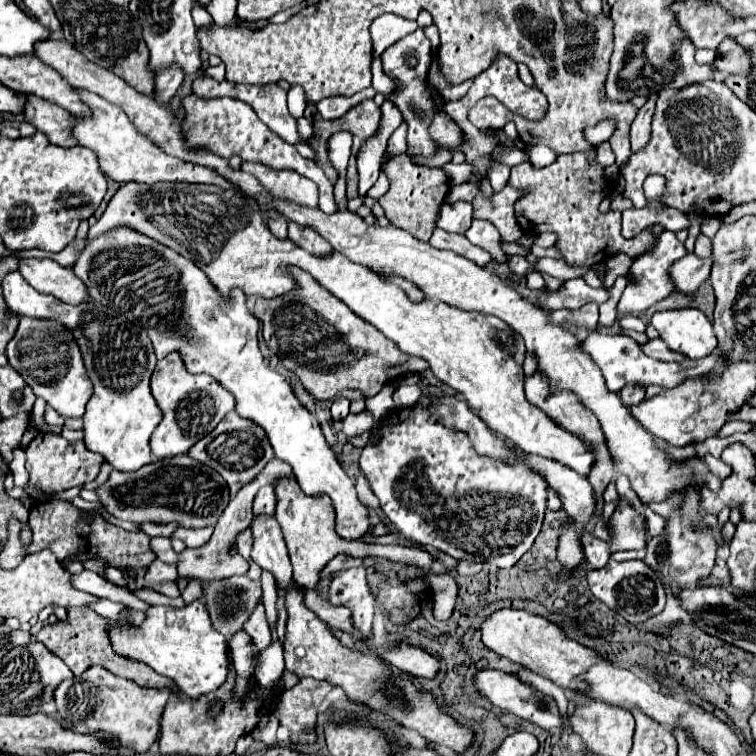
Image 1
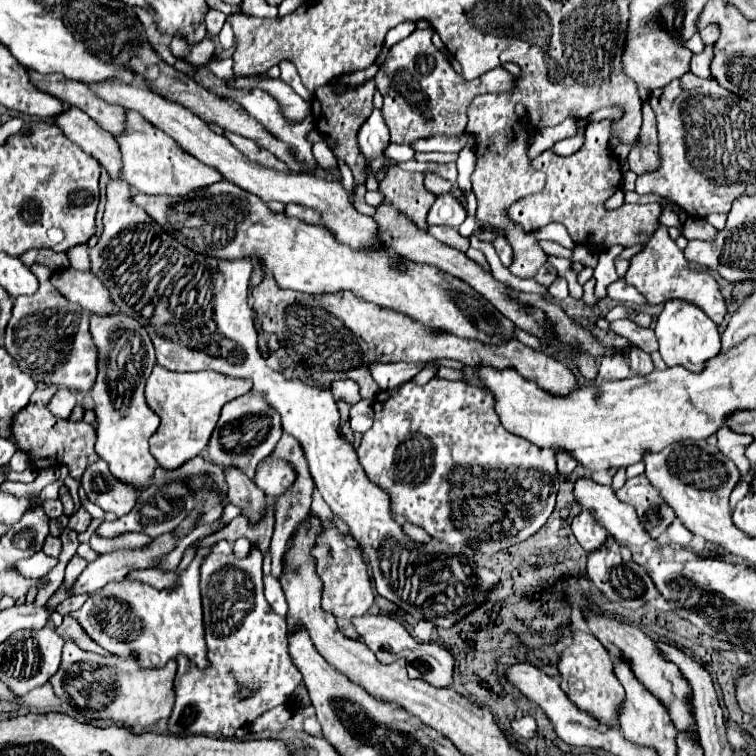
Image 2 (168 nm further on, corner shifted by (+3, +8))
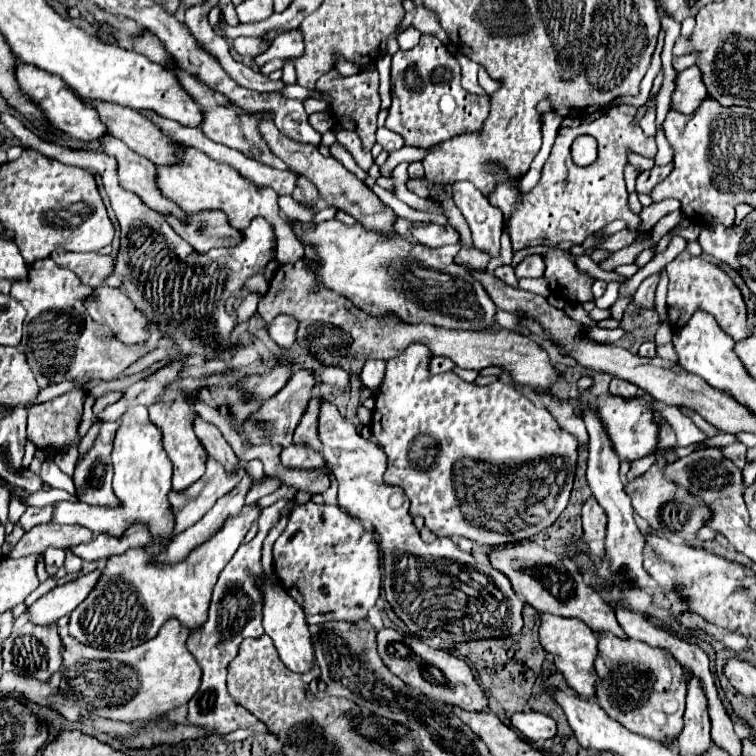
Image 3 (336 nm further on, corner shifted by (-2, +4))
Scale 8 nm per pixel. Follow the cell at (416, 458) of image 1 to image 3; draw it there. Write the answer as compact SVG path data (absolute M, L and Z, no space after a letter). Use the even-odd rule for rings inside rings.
M410 344L400 356L386 362L384 380L376 390L372 390L372 398L376 402L376 408L372 414L372 436L388 456L388 468L386 468L384 480L388 484L400 486L400 488L404 488L404 492L408 492L408 498L412 502L412 506L410 506L412 516L422 516L426 526L436 536L464 536L464 538L470 538L480 544L502 546L508 542L530 538L530 536L538 534L540 530L548 528L562 514L562 510L566 508L568 498L570 498L574 472L576 472L576 460L578 460L576 436L568 436L568 432L564 432L556 424L554 416L548 410L544 410L542 406L536 406L518 386L504 384L504 382L492 382L488 386L478 386L478 384L464 382L462 378L458 378L452 372L450 374L432 374L430 360L432 360L432 352L428 350L428 346Z

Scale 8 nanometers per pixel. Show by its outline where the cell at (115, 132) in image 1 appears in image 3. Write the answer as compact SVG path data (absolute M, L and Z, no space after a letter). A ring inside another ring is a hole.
M182 148L178 152L178 158L180 158L180 164L176 164L176 166L160 166L158 168L158 186L164 192L164 196L174 200L188 214L196 214L202 210L222 210L228 216L228 222L232 222L234 228L238 228L238 230L248 228L248 224L252 222L254 216L264 216L272 224L278 220L278 194L272 192L272 188L260 188L260 186L252 184L250 180L240 176L232 166L210 160L204 152L200 152L196 148Z

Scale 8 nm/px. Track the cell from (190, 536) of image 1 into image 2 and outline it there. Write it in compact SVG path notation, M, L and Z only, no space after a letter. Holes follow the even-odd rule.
M227 540L211 544L211 552L203 558L201 570L201 596L203 596L203 614L205 614L205 640L209 652L209 668L197 670L195 664L187 658L177 658L177 676L175 676L175 704L169 716L167 732L173 736L191 736L205 734L217 738L233 738L235 732L243 726L249 726L263 712L287 704L289 696L301 682L301 672L291 664L287 656L287 622L277 616L269 602L263 596L263 574L261 574L263 556L251 548L251 554L245 560L233 556L233 546ZM241 690L251 690L249 696L241 696Z

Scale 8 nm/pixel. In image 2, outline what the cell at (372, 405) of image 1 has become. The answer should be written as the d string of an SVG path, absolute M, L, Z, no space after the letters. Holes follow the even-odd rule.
M371 364L371 374L381 390L397 388L399 384L411 380L417 372L423 370L423 364Z

